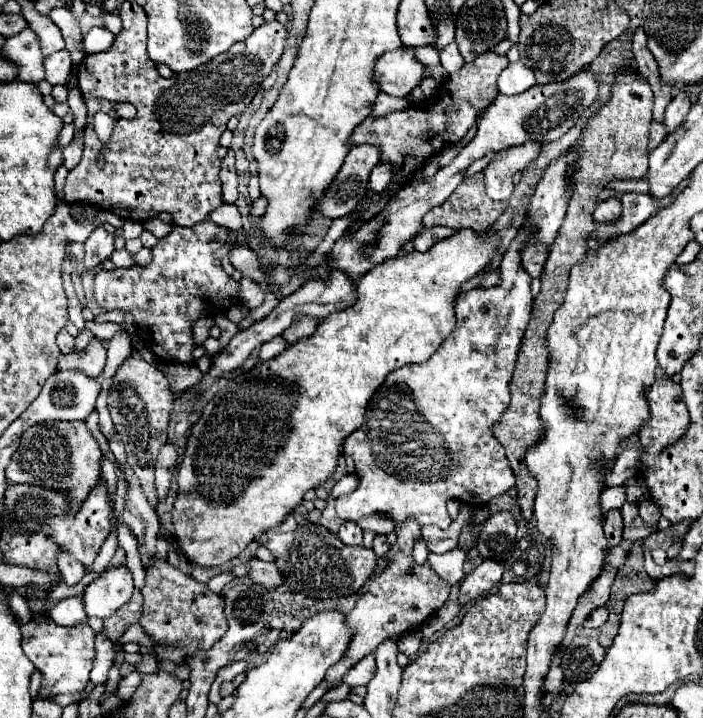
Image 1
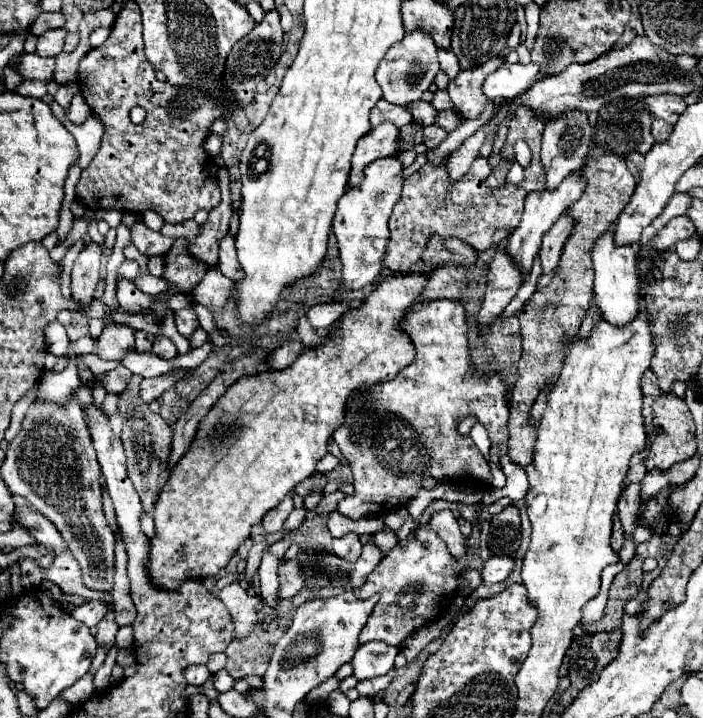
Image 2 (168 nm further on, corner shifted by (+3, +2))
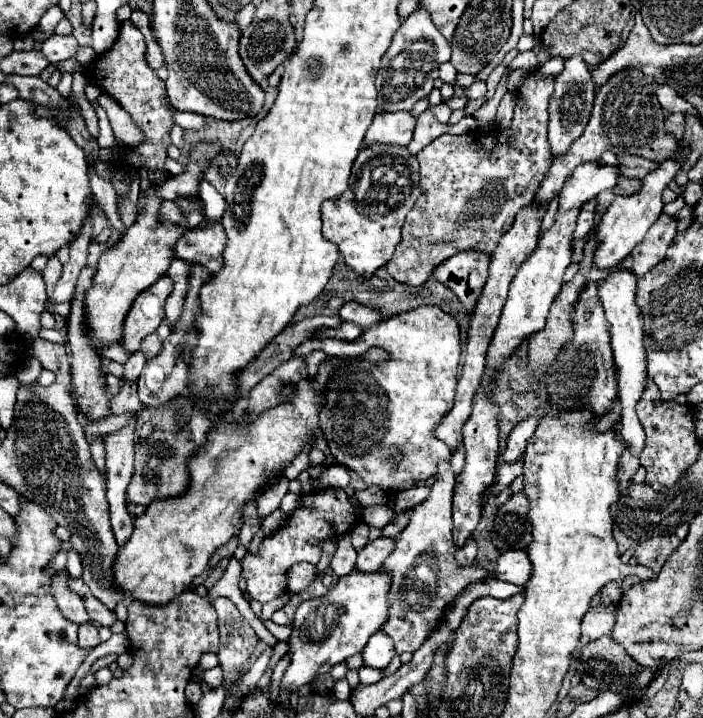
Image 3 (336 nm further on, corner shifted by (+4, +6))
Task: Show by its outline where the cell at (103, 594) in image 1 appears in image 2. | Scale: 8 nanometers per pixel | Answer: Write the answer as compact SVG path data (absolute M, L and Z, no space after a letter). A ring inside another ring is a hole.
M87 599L83 605L77 605L71 615L75 619L83 621L87 627L93 627L107 615L109 609L111 609L111 605L101 601L101 599Z

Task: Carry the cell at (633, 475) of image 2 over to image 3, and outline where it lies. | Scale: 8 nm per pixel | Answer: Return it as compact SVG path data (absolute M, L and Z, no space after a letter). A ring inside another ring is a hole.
M616 267L610 269L610 275L606 277L606 281L600 283L598 287L598 297L604 303L604 311L606 311L606 319L610 321L612 329L612 351L614 351L614 363L616 363L616 375L618 375L618 399L622 405L622 421L620 421L620 435L624 437L624 441L630 445L630 451L634 455L640 455L642 445L644 445L644 429L636 417L634 405L640 401L642 391L646 389L646 381L648 381L648 357L646 357L646 347L644 347L644 317L642 313L638 313L638 305L634 303L636 297L636 283L638 279L634 279L634 275L630 273L630 269L618 271Z

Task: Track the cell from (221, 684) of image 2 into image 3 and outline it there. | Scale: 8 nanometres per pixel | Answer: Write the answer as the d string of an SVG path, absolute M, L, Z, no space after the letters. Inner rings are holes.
M214 667L212 671L204 671L202 679L208 683L208 687L216 689L216 687L222 685L222 669L220 669L220 667Z

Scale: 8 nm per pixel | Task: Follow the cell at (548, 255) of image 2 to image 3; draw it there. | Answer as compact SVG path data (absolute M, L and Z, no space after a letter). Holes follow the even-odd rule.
M596 199L588 201L588 203L582 207L582 211L580 211L580 215L578 215L578 227L576 227L576 231L574 231L574 239L586 237L588 231L594 227L594 211L596 211Z

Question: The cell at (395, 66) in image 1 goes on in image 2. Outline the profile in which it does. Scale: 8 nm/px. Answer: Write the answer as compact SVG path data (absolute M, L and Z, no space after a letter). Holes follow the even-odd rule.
M413 31L411 35L405 35L403 41L395 43L387 55L383 57L379 69L377 69L377 83L383 89L383 99L395 105L405 105L407 101L417 101L421 99L423 91L429 89L433 83L433 77L439 71L439 61L437 61L437 47L427 37L423 31Z

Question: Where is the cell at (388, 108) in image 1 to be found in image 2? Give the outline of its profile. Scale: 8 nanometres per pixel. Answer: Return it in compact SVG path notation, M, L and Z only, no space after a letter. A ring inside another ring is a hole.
M413 101L413 103L407 103L405 109L411 111L415 123L419 123L419 125L433 125L433 123L435 123L437 111L431 107L431 103L425 103L425 101Z

